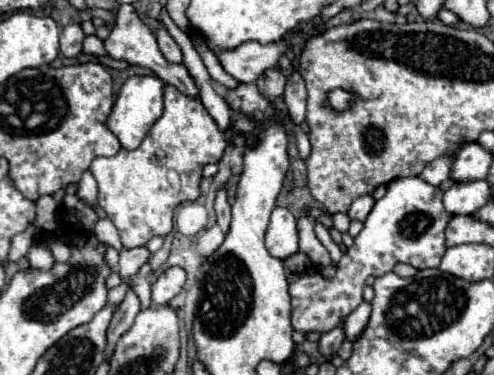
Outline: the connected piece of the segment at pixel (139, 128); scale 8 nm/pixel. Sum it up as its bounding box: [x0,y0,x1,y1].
[107,76,165,150]

